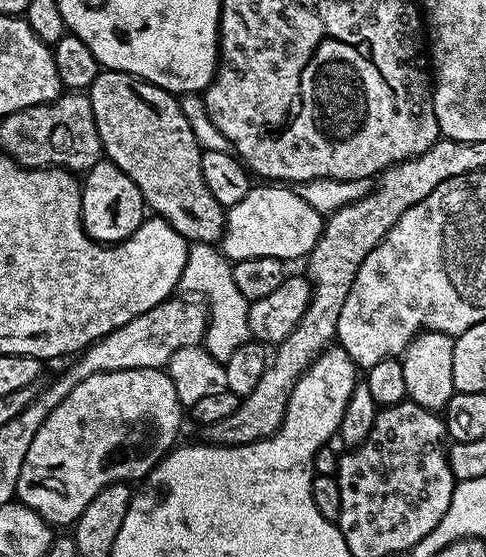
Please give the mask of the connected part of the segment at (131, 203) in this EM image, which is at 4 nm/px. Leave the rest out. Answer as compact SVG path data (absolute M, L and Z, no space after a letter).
M105 158L96 162L90 171L85 173L82 186L82 225L91 238L99 244L119 244L128 238L142 224L147 211L140 190L136 190L136 182L120 170L112 161Z

